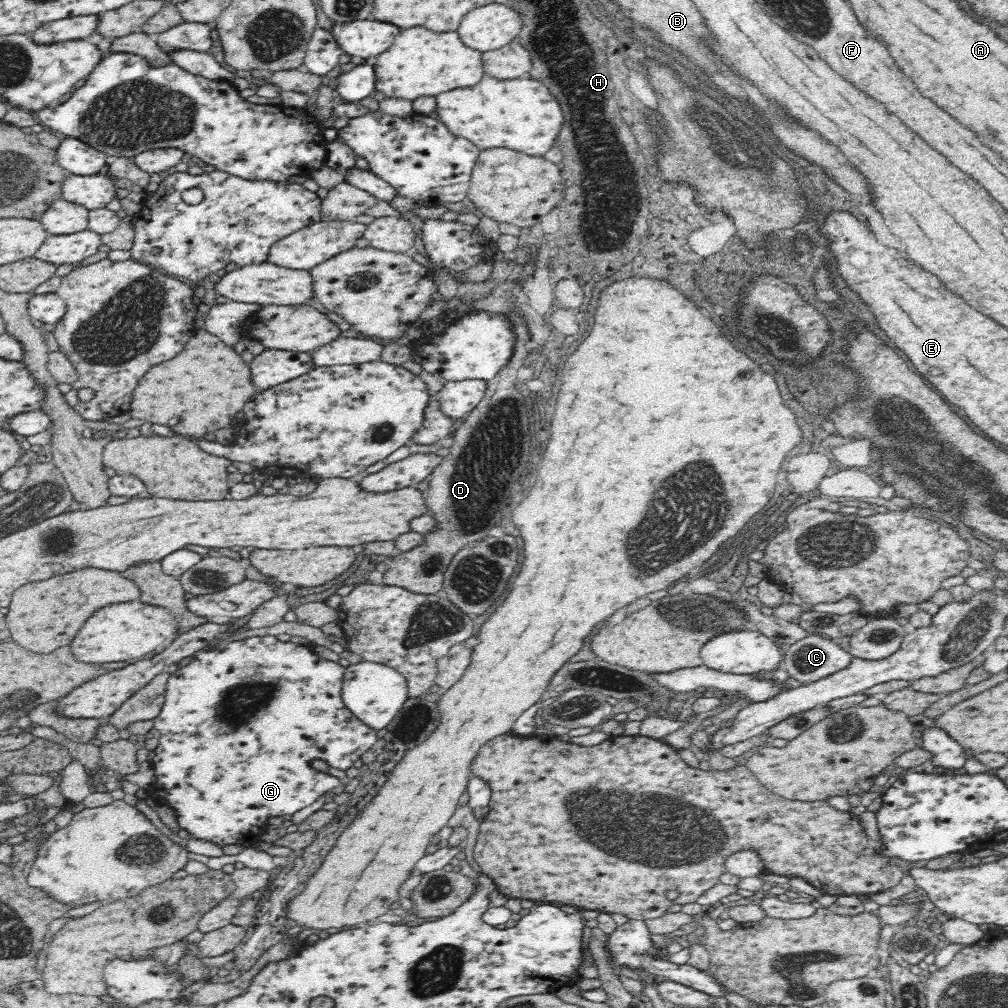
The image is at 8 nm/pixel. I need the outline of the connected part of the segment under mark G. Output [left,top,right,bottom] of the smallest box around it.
[147,636,376,848]

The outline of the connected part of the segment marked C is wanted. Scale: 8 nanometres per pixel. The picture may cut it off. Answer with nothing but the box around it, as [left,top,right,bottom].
[783,635,851,685]

